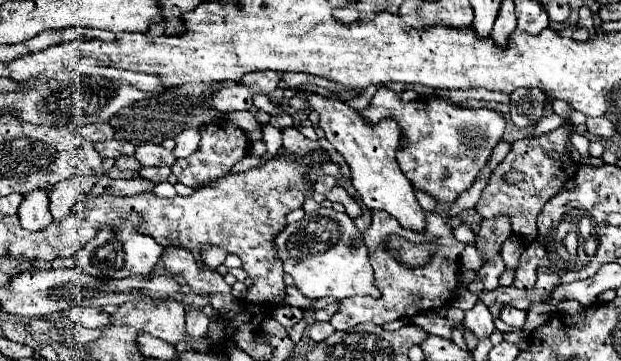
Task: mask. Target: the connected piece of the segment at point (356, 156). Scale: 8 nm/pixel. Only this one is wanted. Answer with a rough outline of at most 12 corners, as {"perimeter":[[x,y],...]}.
{"perimeter":[[308,95],[372,211],[424,233],[396,163],[398,125],[368,125],[346,103]]}

